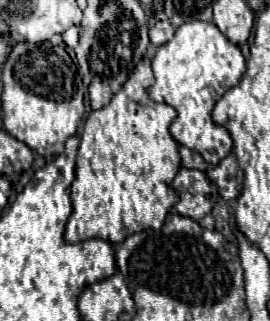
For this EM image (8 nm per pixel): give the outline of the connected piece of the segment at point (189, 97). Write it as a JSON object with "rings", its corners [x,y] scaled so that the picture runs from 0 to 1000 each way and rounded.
{"rings":[[[693,69],[656,87],[633,131],[581,150],[567,174],[574,262],[552,305],[611,318],[656,343],[656,374],[630,393],[633,424],[659,449],[730,467],[759,505],[804,517],[863,467],[856,417],[781,368],[796,318],[885,255],[907,224],[907,174],[789,69]]]}

